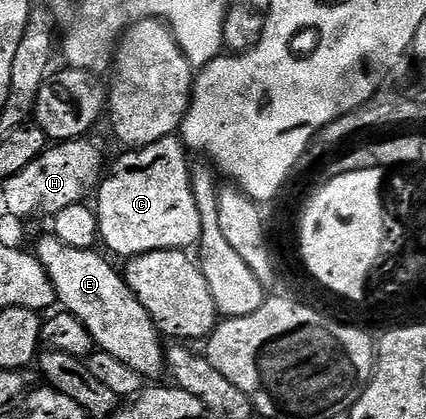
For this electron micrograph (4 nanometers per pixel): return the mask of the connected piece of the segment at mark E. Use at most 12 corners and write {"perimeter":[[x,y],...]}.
{"perimeter":[[53,233],[35,248],[57,302],[146,380],[166,348],[139,297],[96,250]]}

